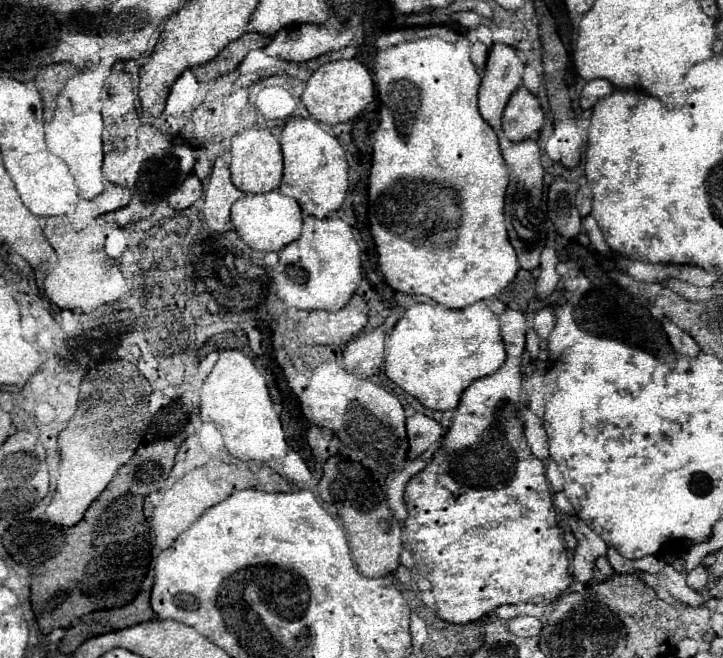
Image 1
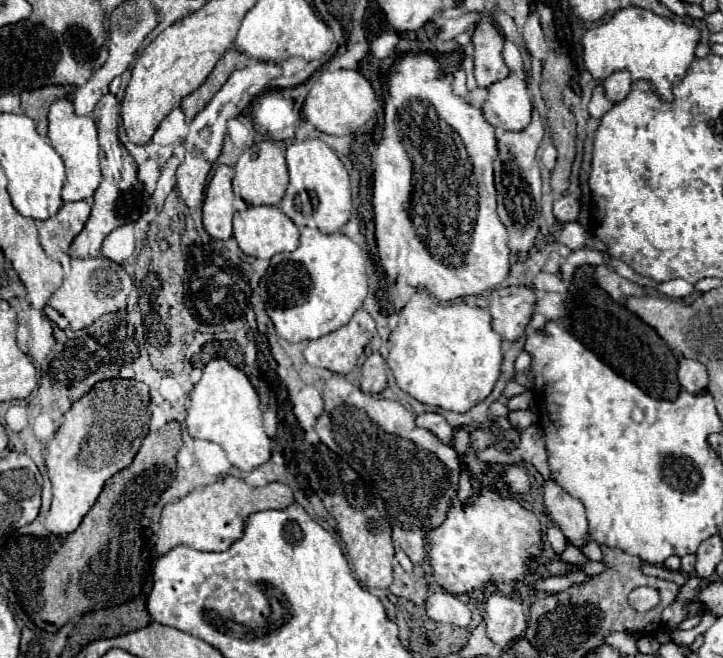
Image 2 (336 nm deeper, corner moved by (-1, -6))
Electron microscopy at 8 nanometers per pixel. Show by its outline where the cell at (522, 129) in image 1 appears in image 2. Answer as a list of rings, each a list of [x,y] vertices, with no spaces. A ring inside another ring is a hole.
[[[509,74],[505,80],[489,86],[487,92],[489,96],[483,104],[483,114],[491,126],[509,132],[521,132],[529,126],[533,104],[527,84],[521,78]]]

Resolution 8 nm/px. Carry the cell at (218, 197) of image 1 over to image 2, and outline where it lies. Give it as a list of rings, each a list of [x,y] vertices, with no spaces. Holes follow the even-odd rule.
[[[219,166],[207,186],[205,192],[205,204],[202,208],[202,221],[209,236],[227,240],[233,236],[231,218],[233,218],[233,168],[231,166]]]

